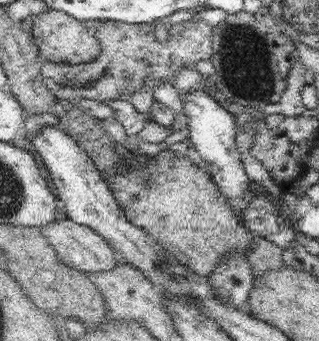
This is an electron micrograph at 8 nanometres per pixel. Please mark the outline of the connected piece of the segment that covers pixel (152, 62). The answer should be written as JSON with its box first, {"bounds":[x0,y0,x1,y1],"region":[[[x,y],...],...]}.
{"bounds":[42,16,216,107],"region":[[[194,16],[191,20],[186,20],[184,24],[167,24],[168,38],[166,41],[158,40],[155,29],[151,23],[135,24],[109,19],[98,19],[98,26],[93,30],[92,36],[98,41],[98,54],[90,61],[84,63],[64,63],[50,61],[42,65],[44,72],[44,82],[48,88],[59,99],[66,99],[71,106],[80,107],[80,100],[84,98],[95,99],[103,102],[110,100],[126,99],[140,92],[142,88],[150,88],[153,94],[158,87],[173,84],[174,77],[186,70],[197,70],[196,66],[200,62],[213,61],[214,58],[214,28],[216,25],[210,24],[202,16]]]}

